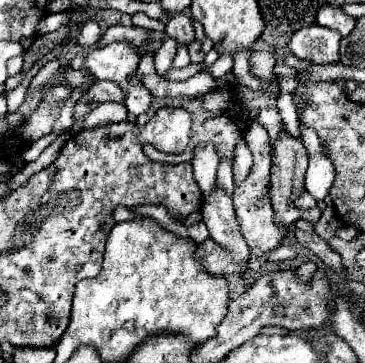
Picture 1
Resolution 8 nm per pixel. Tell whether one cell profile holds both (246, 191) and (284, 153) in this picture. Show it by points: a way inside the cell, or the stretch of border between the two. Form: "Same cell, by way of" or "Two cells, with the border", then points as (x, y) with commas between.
Two cells, with the border (273, 149), (272, 168), (270, 169), (269, 197), (271, 199), (271, 204), (274, 210), (274, 221), (276, 222), (276, 225), (286, 230)

